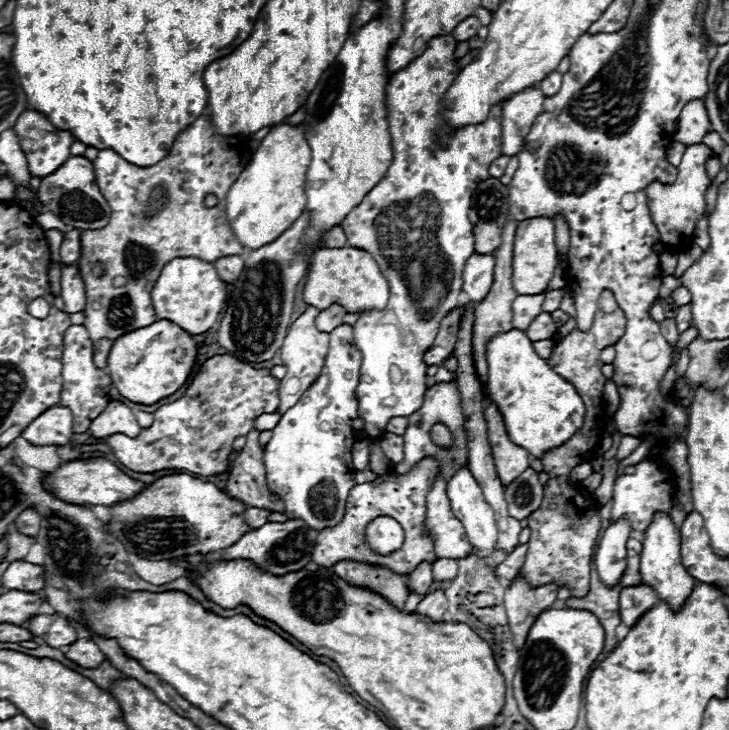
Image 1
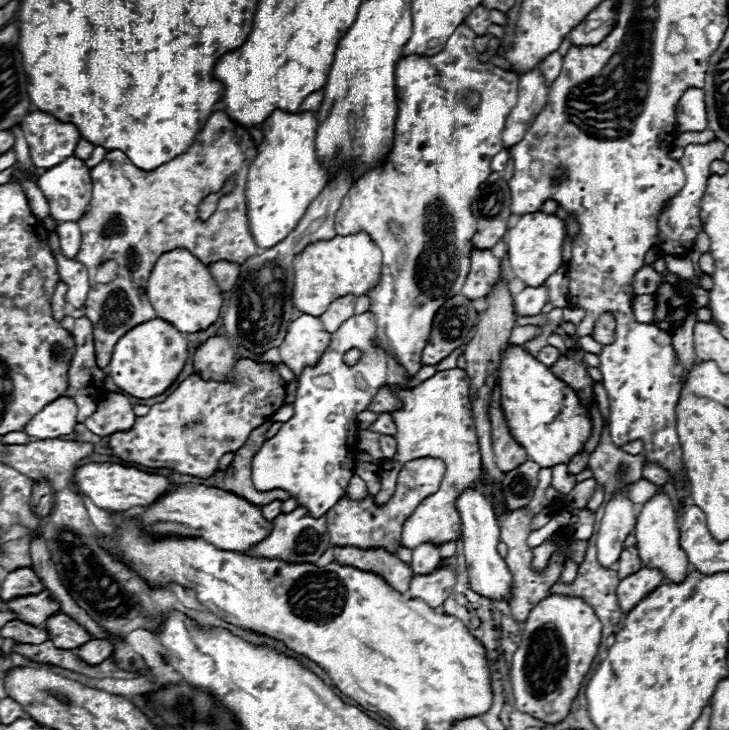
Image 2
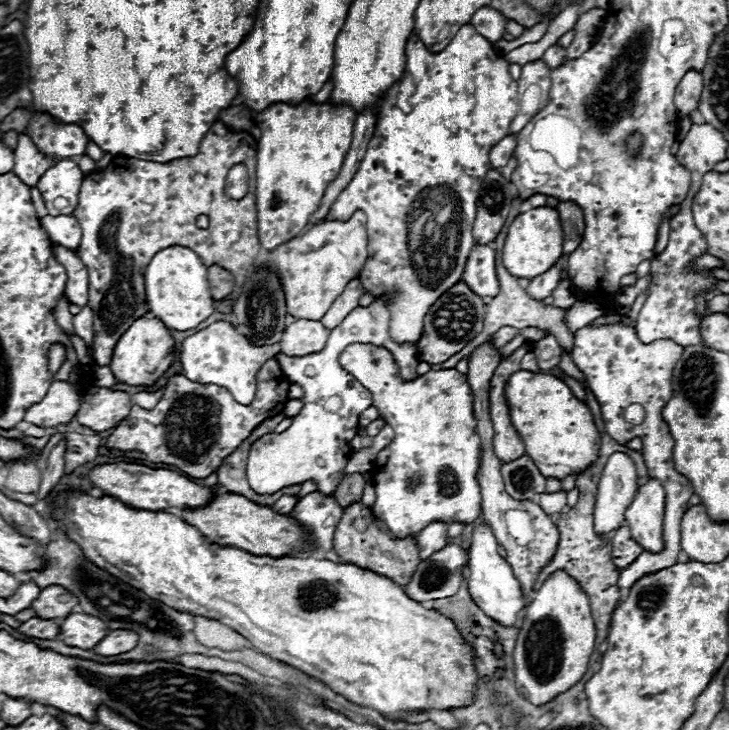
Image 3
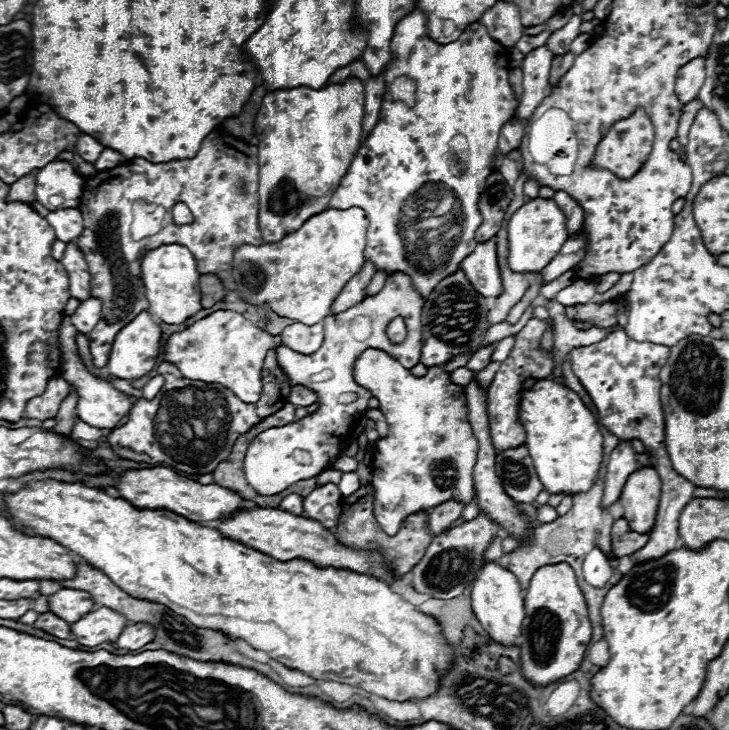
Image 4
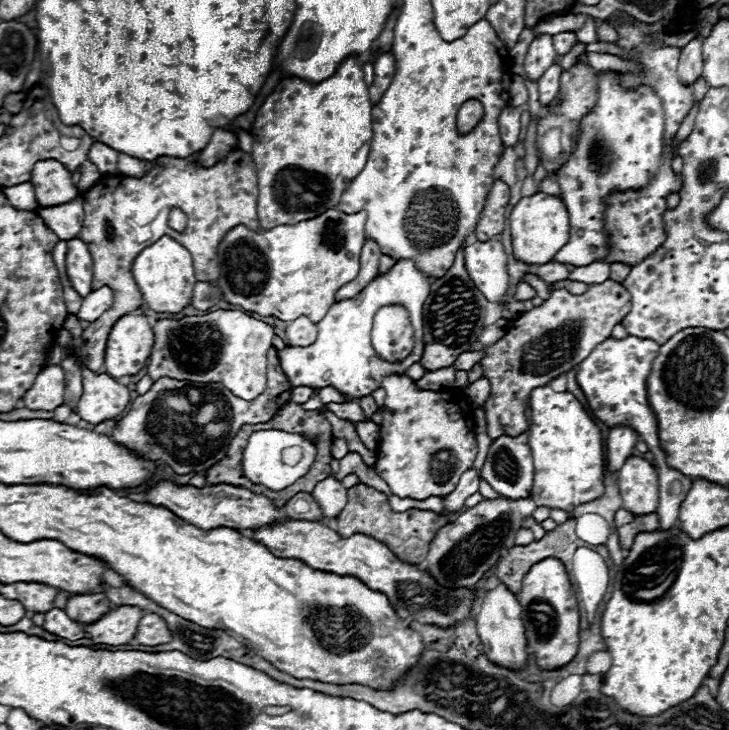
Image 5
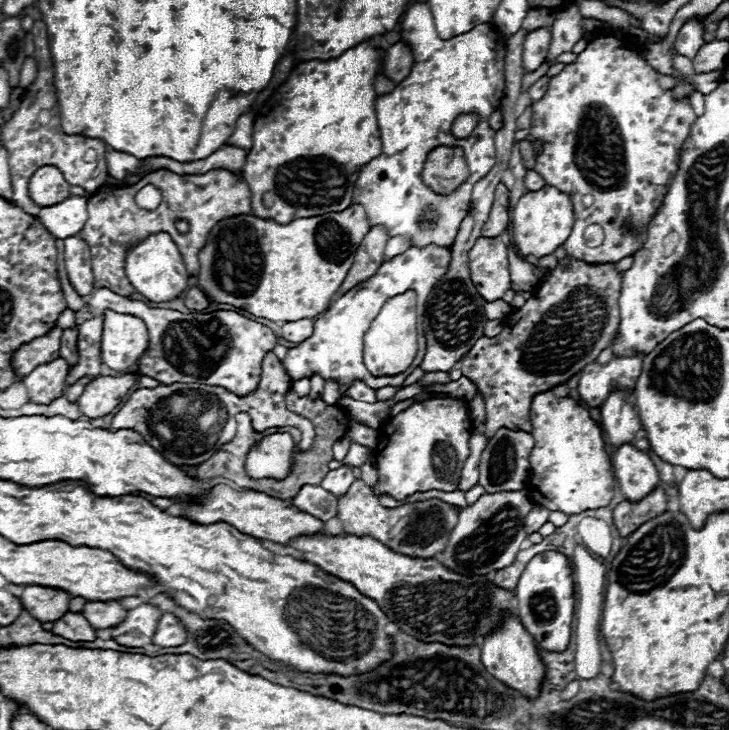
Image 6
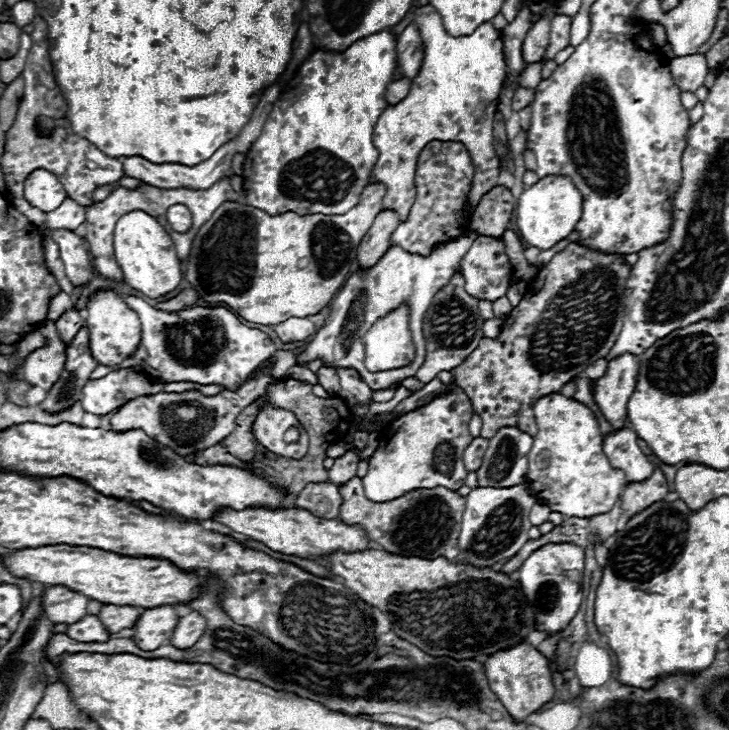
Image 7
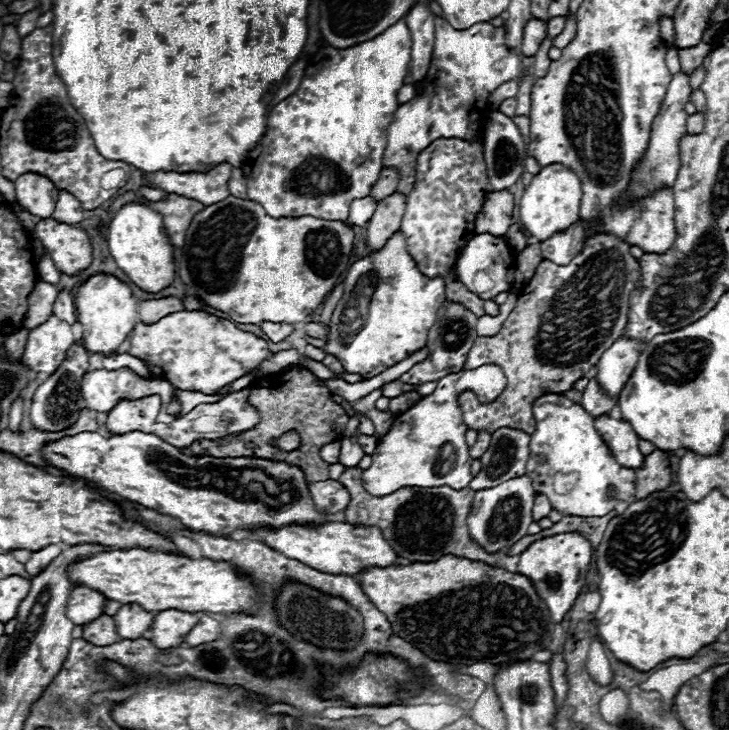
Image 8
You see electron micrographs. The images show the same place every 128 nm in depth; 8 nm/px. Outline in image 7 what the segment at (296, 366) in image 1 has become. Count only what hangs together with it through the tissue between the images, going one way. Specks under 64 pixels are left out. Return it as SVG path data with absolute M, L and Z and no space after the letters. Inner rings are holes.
M288 318L276 326L276 334L282 342L300 342L316 332L316 326L308 318Z

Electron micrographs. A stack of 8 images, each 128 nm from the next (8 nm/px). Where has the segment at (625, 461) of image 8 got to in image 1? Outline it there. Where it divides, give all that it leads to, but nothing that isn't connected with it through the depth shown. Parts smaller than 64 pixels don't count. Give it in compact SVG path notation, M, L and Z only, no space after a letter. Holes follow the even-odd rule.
M662 512L656 514L654 522L648 526L648 530L644 534L642 554L640 554L640 574L642 574L642 582L648 584L650 588L654 588L656 594L658 594L658 598L662 602L668 602L674 612L684 608L684 604L686 604L686 600L692 594L692 588L696 584L696 580L682 566L680 532L672 524L670 516L666 516Z

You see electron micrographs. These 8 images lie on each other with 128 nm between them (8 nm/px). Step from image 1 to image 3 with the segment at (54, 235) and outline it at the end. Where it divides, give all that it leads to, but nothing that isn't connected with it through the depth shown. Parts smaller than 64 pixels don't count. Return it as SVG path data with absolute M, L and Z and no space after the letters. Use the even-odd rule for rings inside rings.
M54 246L54 258L66 268L66 296L72 304L84 306L88 302L88 272L86 266L72 250L64 250L62 246Z

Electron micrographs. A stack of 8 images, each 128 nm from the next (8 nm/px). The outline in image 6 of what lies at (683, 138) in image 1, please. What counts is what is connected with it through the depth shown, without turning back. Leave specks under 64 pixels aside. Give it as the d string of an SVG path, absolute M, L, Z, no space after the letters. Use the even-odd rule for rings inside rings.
M696 18L696 20L686 22L686 24L682 26L682 30L678 32L678 36L676 36L676 42L674 42L676 52L692 60L692 58L698 54L700 46L704 44L702 34L704 34L702 18Z

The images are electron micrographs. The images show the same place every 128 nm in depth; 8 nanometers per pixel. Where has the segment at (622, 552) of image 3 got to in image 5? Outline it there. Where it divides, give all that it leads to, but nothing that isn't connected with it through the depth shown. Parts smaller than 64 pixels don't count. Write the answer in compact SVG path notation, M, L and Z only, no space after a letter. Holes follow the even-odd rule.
M618 510L616 516L614 516L614 522L616 522L616 532L618 532L618 538L620 538L620 546L624 550L632 548L636 534L652 532L652 530L658 528L656 512L646 514L646 516L632 516L626 510Z

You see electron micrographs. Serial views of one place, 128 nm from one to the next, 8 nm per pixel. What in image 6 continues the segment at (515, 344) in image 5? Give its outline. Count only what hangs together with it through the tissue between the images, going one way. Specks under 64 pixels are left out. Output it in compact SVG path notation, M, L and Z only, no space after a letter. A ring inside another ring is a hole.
M564 258L562 262L570 264L570 268L562 268L558 264L554 270L550 270L536 288L534 298L526 300L526 304L506 320L506 328L502 330L502 334L498 334L496 338L480 338L476 346L472 346L472 350L458 364L462 374L468 376L484 396L486 422L482 434L486 438L492 438L500 428L522 430L524 422L526 432L530 432L532 396L566 382L586 364L594 362L598 354L608 346L610 336L618 330L618 298L622 290L622 274L614 270L614 264L588 264L572 258Z

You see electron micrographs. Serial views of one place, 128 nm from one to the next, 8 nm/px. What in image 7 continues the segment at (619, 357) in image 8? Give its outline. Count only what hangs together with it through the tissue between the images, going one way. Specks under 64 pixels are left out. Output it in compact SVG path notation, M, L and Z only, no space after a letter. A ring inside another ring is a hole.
M624 354L620 358L610 360L606 374L596 380L594 402L614 430L624 428L624 422L628 418L626 404L636 388L636 378L638 378L636 356Z

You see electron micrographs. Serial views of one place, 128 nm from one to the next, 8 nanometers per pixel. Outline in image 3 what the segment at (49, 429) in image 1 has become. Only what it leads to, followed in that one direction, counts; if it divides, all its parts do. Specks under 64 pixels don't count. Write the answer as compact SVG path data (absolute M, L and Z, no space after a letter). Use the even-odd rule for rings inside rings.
M54 382L42 402L28 408L24 422L40 428L60 428L66 426L78 412L80 398L76 388L68 382Z

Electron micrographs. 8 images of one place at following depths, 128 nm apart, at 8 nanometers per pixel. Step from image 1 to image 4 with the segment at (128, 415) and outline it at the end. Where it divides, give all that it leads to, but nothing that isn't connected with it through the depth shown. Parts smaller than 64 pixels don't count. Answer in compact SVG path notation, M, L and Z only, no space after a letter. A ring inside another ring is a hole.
M64 316L60 322L60 352L62 352L62 378L68 378L68 382L74 386L78 394L78 404L76 404L76 416L94 426L94 428L114 428L132 408L132 398L126 396L124 392L116 390L110 382L94 378L82 364L76 348L76 334L78 330L72 326L70 318Z

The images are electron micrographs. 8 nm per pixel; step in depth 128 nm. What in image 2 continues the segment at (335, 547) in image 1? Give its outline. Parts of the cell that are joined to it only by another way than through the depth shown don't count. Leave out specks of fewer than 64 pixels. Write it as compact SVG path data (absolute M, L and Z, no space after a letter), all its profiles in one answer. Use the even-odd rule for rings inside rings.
M418 458L408 464L404 464L398 486L394 496L388 500L388 504L376 506L374 498L368 494L362 500L350 500L342 498L332 510L326 512L328 522L328 534L330 534L330 546L354 546L354 548L380 548L384 546L388 552L396 556L396 546L402 546L402 526L404 522L414 514L416 506L434 494L440 488L442 476L444 476L444 462L440 458Z

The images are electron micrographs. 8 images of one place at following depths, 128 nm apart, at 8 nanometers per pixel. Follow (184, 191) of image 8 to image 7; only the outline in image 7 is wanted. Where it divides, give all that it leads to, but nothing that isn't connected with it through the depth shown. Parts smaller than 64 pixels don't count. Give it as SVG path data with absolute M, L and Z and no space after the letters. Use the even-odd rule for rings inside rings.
M274 84L266 88L261 96L252 118L248 120L248 124L242 128L240 136L234 138L232 142L226 142L224 146L220 146L220 150L216 150L216 154L212 158L208 158L206 162L202 164L196 164L196 166L180 166L180 164L152 164L140 156L130 156L130 158L122 158L122 166L124 166L124 176L130 176L130 178L136 178L144 184L150 184L150 186L160 186L160 188L176 188L176 186L188 186L188 188L196 188L196 190L206 190L208 186L212 186L216 180L224 178L224 176L234 176L232 170L230 170L230 162L232 162L232 156L238 154L238 152L248 152L248 148L252 146L252 142L260 136L262 132L262 124L268 116L268 112L272 110L272 104L281 96L284 92L284 86L281 84Z

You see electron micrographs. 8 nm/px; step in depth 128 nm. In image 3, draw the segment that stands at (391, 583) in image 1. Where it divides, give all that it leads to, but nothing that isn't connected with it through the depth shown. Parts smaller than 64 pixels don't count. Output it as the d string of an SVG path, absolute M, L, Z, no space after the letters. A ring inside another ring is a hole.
M360 502L344 508L342 520L340 520L340 524L336 528L336 534L334 534L334 550L342 560L346 560L350 564L356 564L360 568L374 570L378 574L384 574L400 586L406 586L412 580L412 574L414 574L416 566L420 564L416 538L404 538L404 540L396 538L396 540L392 540L388 534L384 534L374 524L370 510Z

